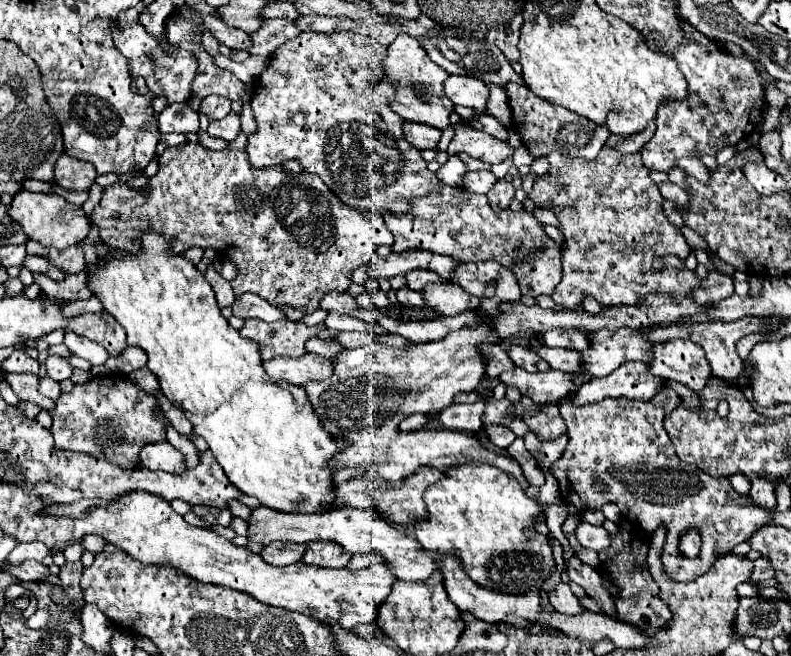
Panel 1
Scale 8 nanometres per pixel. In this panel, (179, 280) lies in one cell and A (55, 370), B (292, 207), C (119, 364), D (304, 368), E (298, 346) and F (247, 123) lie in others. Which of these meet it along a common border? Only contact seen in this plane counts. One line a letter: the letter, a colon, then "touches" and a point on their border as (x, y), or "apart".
A: apart
B: touches (139, 243)
C: touches (142, 350)
D: touches (275, 380)
E: touches (254, 342)
F: apart

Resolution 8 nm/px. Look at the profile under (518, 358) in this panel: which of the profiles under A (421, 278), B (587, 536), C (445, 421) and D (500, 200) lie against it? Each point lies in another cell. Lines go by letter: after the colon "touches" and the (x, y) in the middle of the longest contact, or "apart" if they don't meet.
A: apart
B: apart
C: apart
D: apart

